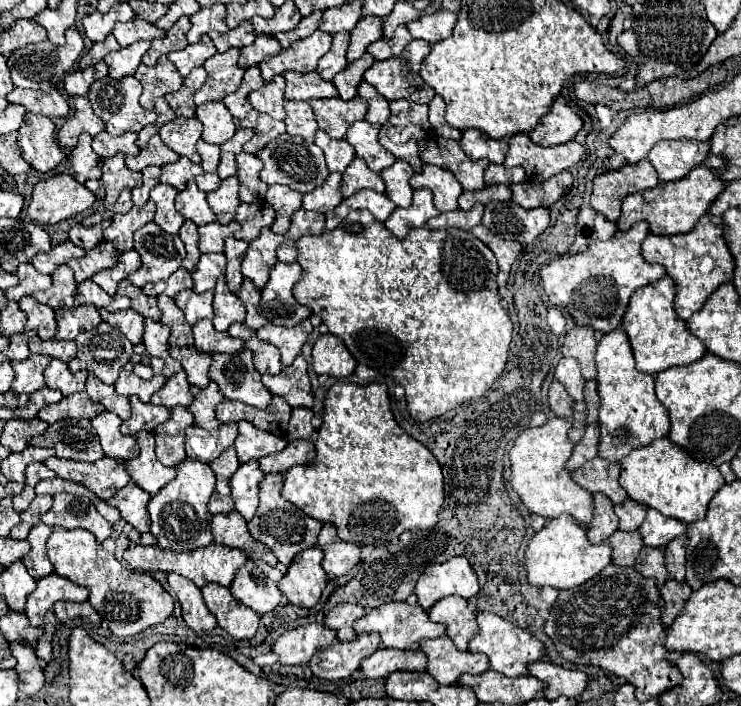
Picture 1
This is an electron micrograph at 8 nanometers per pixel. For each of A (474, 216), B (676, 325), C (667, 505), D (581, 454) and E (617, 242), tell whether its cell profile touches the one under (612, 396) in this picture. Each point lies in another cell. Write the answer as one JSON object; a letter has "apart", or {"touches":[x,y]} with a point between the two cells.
{"A":"apart","B":{"touches":[633,354]},"C":{"touches":[642,445]},"D":{"touches":[599,437]},"E":{"touches":[612,330]}}

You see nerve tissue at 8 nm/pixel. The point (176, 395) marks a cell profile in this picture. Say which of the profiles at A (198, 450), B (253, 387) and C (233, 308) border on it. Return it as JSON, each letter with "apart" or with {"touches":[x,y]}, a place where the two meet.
{"A":"apart","B":"apart","C":"apart"}

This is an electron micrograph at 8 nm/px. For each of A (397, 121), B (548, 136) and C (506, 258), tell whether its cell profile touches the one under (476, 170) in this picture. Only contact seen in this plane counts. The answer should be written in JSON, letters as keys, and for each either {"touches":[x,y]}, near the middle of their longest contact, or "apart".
{"A":{"touches":[419,157]},"B":"apart","C":"apart"}

